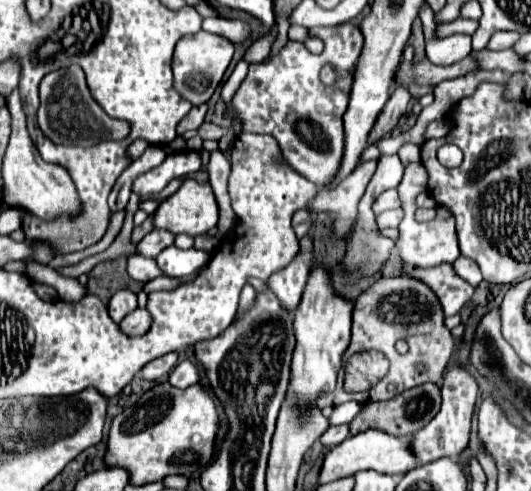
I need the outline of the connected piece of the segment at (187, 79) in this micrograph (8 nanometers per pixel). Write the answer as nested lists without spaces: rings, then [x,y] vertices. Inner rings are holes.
[[[196,32],[194,36],[184,36],[174,50],[174,58],[172,58],[172,72],[174,72],[174,88],[186,98],[190,100],[194,106],[204,104],[210,100],[210,96],[214,94],[214,90],[218,88],[218,84],[222,82],[222,76],[232,60],[234,54],[234,44],[218,34],[210,34],[210,32]]]

